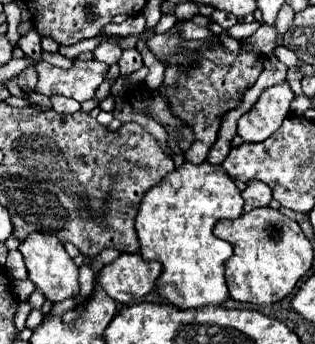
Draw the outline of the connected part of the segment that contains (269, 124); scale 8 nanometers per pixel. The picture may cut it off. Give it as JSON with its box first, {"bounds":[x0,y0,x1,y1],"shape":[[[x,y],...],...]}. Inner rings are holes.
{"bounds":[237,80,295,142],"shape":[[[289,80],[263,90],[253,108],[239,118],[237,134],[245,142],[267,140],[267,136],[271,136],[289,114],[289,104],[293,98],[295,94],[289,86]]]}

